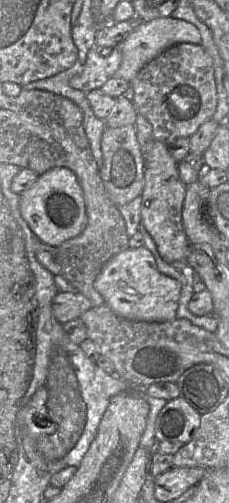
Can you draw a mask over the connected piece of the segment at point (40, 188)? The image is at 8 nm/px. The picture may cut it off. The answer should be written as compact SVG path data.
M56 167L39 175L37 181L20 194L20 212L39 241L53 247L79 235L86 226L87 215L82 188L75 173Z

